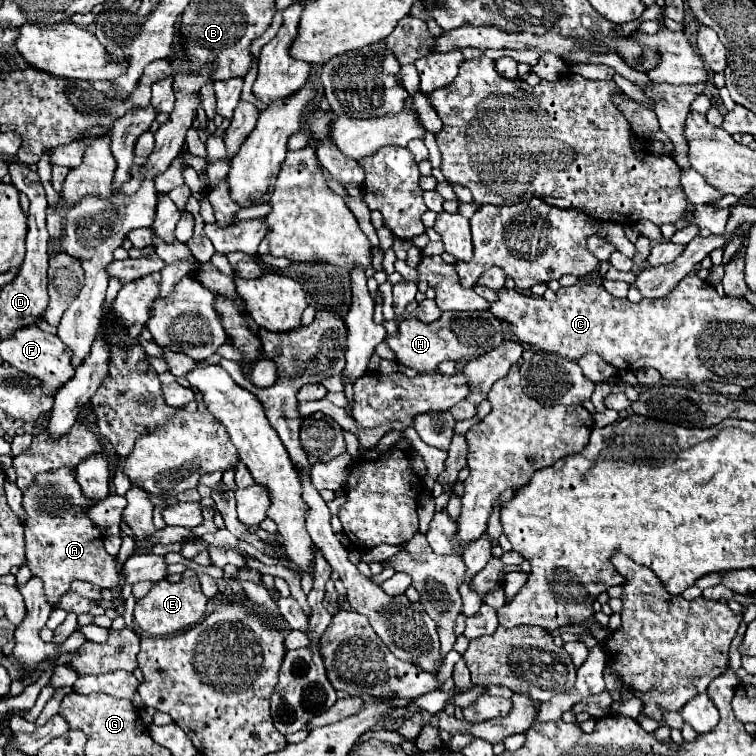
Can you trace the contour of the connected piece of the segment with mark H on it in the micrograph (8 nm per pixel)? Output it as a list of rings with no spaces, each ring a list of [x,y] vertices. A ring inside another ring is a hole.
[[[491,310],[481,312],[443,312],[441,318],[433,324],[423,324],[417,318],[405,318],[399,322],[399,334],[387,336],[389,348],[397,354],[397,360],[403,366],[409,366],[417,372],[435,372],[437,366],[445,360],[467,362],[475,356],[487,354],[493,348],[501,346],[505,340],[505,322],[491,314]],[[453,324],[459,324],[459,336],[453,332]]]

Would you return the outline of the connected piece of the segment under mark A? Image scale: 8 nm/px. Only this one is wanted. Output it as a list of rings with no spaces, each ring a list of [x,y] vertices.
[[[57,470],[53,474],[41,474],[37,482],[23,494],[25,506],[25,556],[33,576],[39,576],[45,584],[49,604],[59,602],[61,594],[69,590],[73,580],[93,582],[101,588],[119,588],[121,576],[115,556],[103,548],[101,532],[93,528],[93,522],[83,512],[91,502],[81,498],[81,488],[73,478],[73,470]]]

